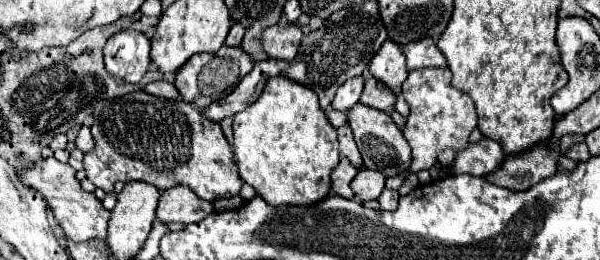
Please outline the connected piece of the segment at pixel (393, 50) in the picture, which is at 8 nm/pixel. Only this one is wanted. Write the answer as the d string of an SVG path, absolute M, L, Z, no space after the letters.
M388 39L380 47L376 57L370 61L368 69L370 69L374 79L380 79L382 83L386 83L390 87L390 91L397 97L394 106L395 110L402 116L407 117L410 113L410 108L400 93L400 87L402 87L402 83L406 81L406 75L408 75L406 59L404 59L402 49Z

